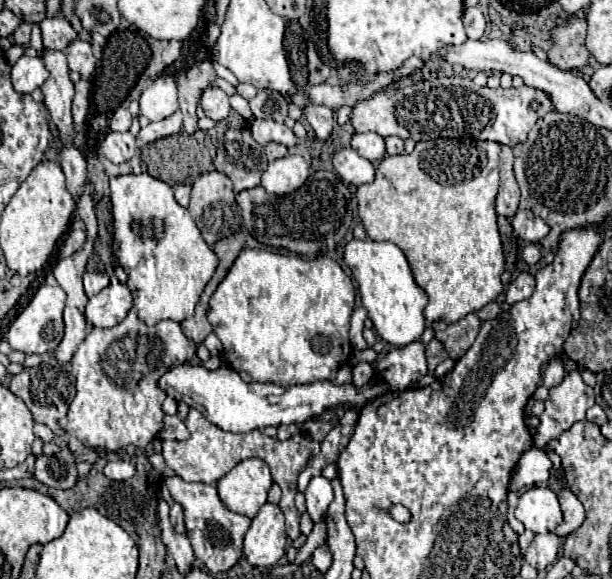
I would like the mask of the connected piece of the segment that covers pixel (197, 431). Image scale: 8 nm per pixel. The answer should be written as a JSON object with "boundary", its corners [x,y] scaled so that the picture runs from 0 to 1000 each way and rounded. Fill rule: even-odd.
{"boundary":[[[312,706],[302,734],[312,748],[306,762],[266,762],[266,789],[273,807],[279,807],[299,831],[309,834],[355,834],[364,820],[371,820],[387,800],[407,789],[423,789],[443,807],[443,824],[446,831],[459,841],[462,855],[456,865],[459,883],[466,886],[466,910],[469,910],[469,927],[485,931],[492,924],[489,917],[489,886],[482,879],[482,851],[485,851],[485,817],[492,803],[498,803],[505,786],[518,786],[525,779],[525,765],[511,762],[508,755],[495,748],[482,748],[469,762],[456,762],[453,755],[436,755],[426,744],[407,744],[407,748],[371,748],[338,727],[322,706]],[[485,779],[495,779],[495,786],[485,786]]]}

